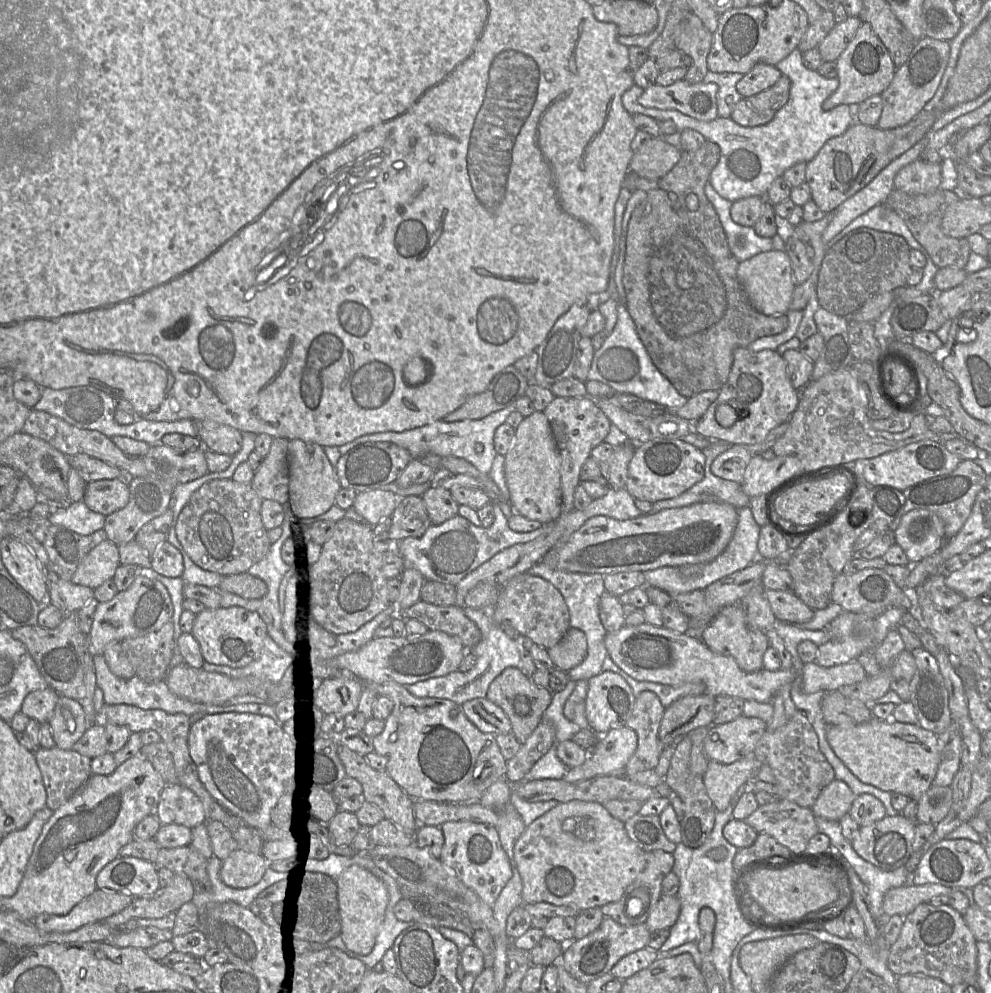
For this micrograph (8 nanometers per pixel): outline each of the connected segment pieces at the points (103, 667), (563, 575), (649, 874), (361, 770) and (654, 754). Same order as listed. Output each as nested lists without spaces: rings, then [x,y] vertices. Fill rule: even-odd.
[[[102,655],[92,656],[92,663],[96,675],[97,687],[102,691],[103,702],[105,705],[127,704],[144,710],[160,709],[171,714],[185,714],[190,717],[191,722],[199,720],[207,714],[240,712],[269,716],[275,722],[278,722],[279,724],[282,723],[275,713],[274,706],[270,703],[241,703],[233,704],[231,706],[220,706],[191,702],[172,694],[165,681],[146,683],[138,676],[134,676],[130,679],[122,679],[117,677],[111,672]]]
[[[542,561],[535,564],[533,576],[540,577],[553,584],[562,594],[570,615],[570,627],[581,630],[587,638],[587,654],[581,664],[568,671],[572,681],[589,680],[603,671],[603,662],[608,657],[604,638],[607,634],[600,616],[599,604],[601,597],[606,593],[604,575],[577,572],[566,572],[551,568]]]
[[[646,853],[644,869],[627,887],[621,899],[600,907],[604,916],[624,926],[644,924],[662,897],[662,881],[672,872],[673,866],[674,857],[671,853]]]
[[[339,744],[338,756],[345,768],[346,775],[361,783],[363,789],[361,795],[364,800],[377,805],[383,811],[385,818],[395,823],[399,828],[415,834],[420,826],[414,815],[415,800],[408,796],[385,770],[372,768],[365,761],[364,756],[359,753]]]
[[[644,691],[636,697],[635,706],[625,726],[636,732],[637,749],[629,759],[625,775],[654,770],[664,749],[658,733],[665,711],[658,696],[651,691]]]

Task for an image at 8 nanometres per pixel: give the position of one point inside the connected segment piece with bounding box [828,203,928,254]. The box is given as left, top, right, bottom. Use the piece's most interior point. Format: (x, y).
(882, 218)

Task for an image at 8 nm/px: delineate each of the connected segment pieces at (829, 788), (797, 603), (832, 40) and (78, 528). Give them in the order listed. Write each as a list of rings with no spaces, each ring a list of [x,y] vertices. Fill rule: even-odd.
[[[834,779],[820,793],[812,811],[815,817],[839,821],[849,813],[856,794],[843,781]]]
[[[765,590],[764,596],[781,622],[801,625],[813,618],[814,610],[792,592]]]
[[[858,16],[848,17],[844,22],[836,24],[817,46],[823,61],[835,62],[852,41],[861,25],[862,21]]]
[[[82,501],[71,503],[66,509],[50,513],[52,525],[63,526],[80,535],[90,535],[102,530],[106,516],[89,509]]]

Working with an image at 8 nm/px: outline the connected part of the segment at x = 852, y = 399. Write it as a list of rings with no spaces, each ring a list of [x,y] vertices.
[[[852,369],[838,370],[812,379],[798,391],[798,407],[788,420],[788,429],[775,441],[771,451],[775,456],[799,458],[803,468],[826,470],[852,465],[922,440],[944,443],[959,437],[954,432],[936,433],[930,430],[924,412],[916,412],[910,427],[903,432],[874,429],[863,405],[863,390]]]

